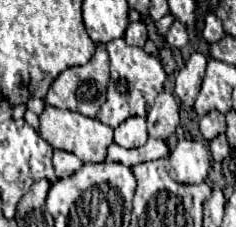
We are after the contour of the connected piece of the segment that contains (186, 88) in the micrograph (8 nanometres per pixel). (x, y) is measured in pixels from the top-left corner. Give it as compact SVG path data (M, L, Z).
M193 52L185 60L185 66L177 72L175 94L181 98L181 102L187 108L193 106L193 100L199 94L201 80L203 80L203 74L205 74L205 66L207 66L207 56L201 54L201 52Z

